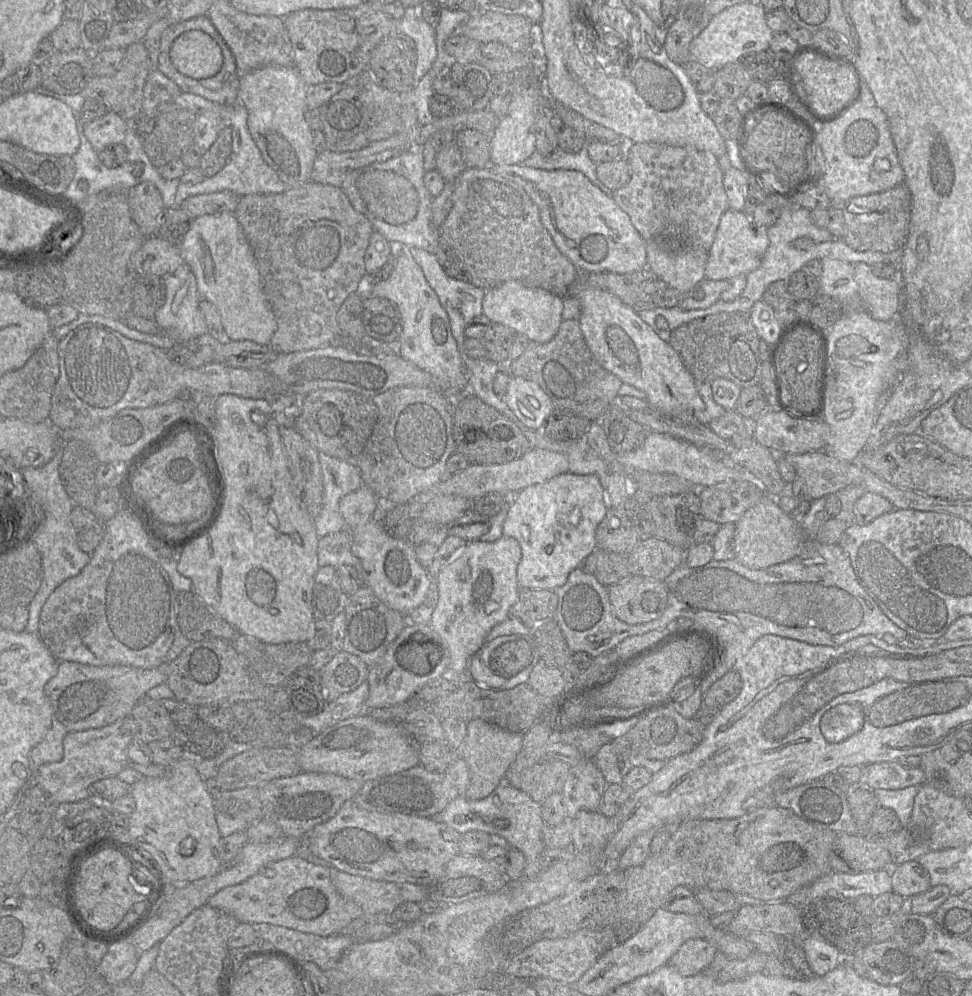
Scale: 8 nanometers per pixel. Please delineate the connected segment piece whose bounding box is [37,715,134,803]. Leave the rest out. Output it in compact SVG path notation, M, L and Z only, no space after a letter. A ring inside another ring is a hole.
M129 718L118 720L101 728L92 728L83 731L68 732L63 739L63 757L58 762L46 763L37 771L37 784L56 803L77 802L89 797L89 786L103 778L117 776L117 774L130 765L127 754L128 746L133 742L134 722Z

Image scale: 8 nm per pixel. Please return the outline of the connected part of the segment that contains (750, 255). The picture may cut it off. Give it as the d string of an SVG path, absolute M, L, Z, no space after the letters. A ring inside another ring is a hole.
M728 208L721 216L715 239L708 253L705 278L730 280L739 275L748 275L760 266L768 246L767 227L756 223L745 212Z

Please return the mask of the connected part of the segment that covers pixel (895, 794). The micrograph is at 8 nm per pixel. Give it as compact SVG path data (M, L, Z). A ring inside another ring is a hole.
M909 786L903 789L875 789L874 795L881 807L892 809L900 823L904 827L908 824L913 806L914 799L920 790L920 786Z

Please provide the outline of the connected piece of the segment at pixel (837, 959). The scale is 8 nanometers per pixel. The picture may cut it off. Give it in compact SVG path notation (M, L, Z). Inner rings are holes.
M805 935L801 947L812 972L817 976L834 970L844 960L834 945L819 936Z

